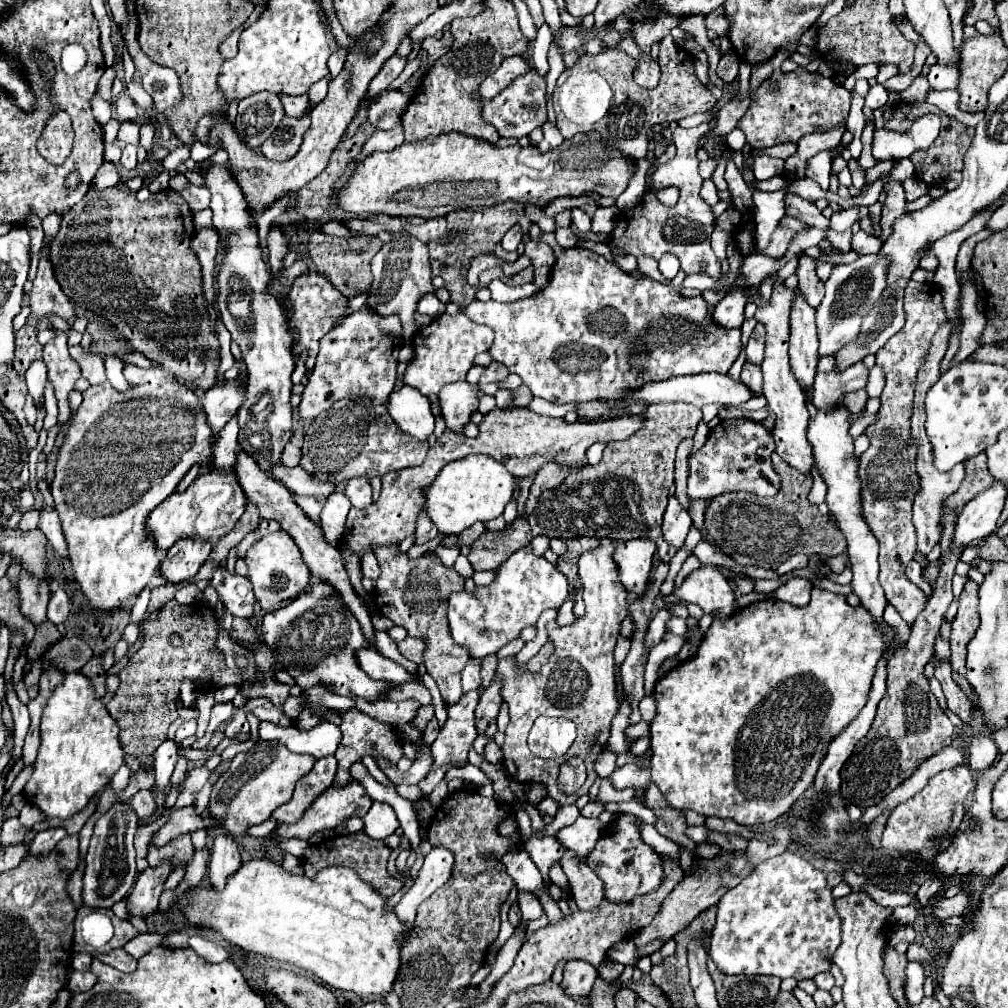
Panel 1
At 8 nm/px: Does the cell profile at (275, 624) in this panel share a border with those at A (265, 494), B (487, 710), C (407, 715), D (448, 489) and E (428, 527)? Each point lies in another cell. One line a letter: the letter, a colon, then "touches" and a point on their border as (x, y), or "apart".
A: touches (347, 606)
B: apart
C: touches (369, 702)
D: apart
E: apart

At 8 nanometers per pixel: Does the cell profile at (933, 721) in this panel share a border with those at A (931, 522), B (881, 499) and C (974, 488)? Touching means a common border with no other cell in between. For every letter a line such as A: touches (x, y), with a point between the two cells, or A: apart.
A: touches (941, 524)
B: touches (919, 613)
C: touches (951, 508)

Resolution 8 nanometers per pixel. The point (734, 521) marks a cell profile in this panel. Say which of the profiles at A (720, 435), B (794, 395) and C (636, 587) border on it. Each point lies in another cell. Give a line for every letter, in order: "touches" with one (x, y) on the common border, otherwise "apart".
A: touches (751, 491)
B: touches (791, 465)
C: apart

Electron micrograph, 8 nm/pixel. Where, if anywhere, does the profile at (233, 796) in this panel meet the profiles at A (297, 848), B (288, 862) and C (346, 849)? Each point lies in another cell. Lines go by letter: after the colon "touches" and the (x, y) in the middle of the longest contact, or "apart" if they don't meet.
A: apart
B: apart
C: apart

